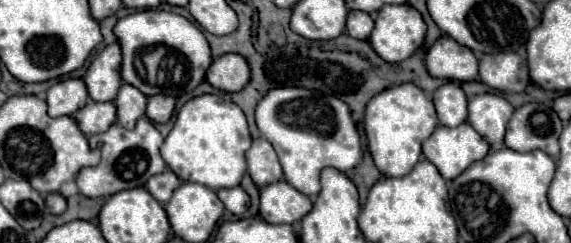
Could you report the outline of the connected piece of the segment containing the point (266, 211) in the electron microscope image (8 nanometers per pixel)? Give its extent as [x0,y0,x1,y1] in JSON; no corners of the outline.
[260,180,312,224]

